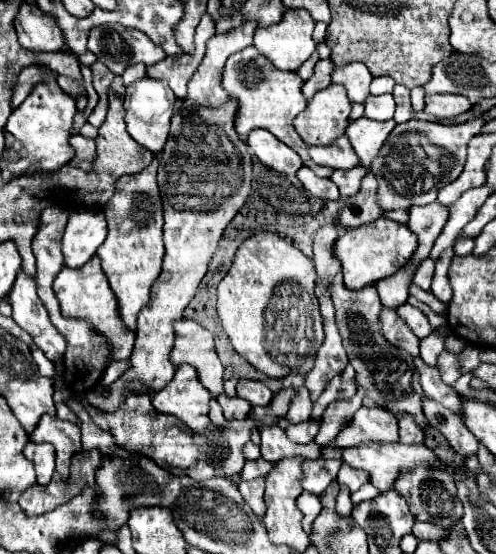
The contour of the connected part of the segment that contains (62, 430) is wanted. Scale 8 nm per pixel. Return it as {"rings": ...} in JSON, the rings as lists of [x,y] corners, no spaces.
{"rings":[[[43,415],[33,433],[29,433],[33,443],[51,443],[55,447],[57,471],[63,479],[69,477],[71,455],[81,451],[79,427],[71,421],[63,421],[57,415]]]}

